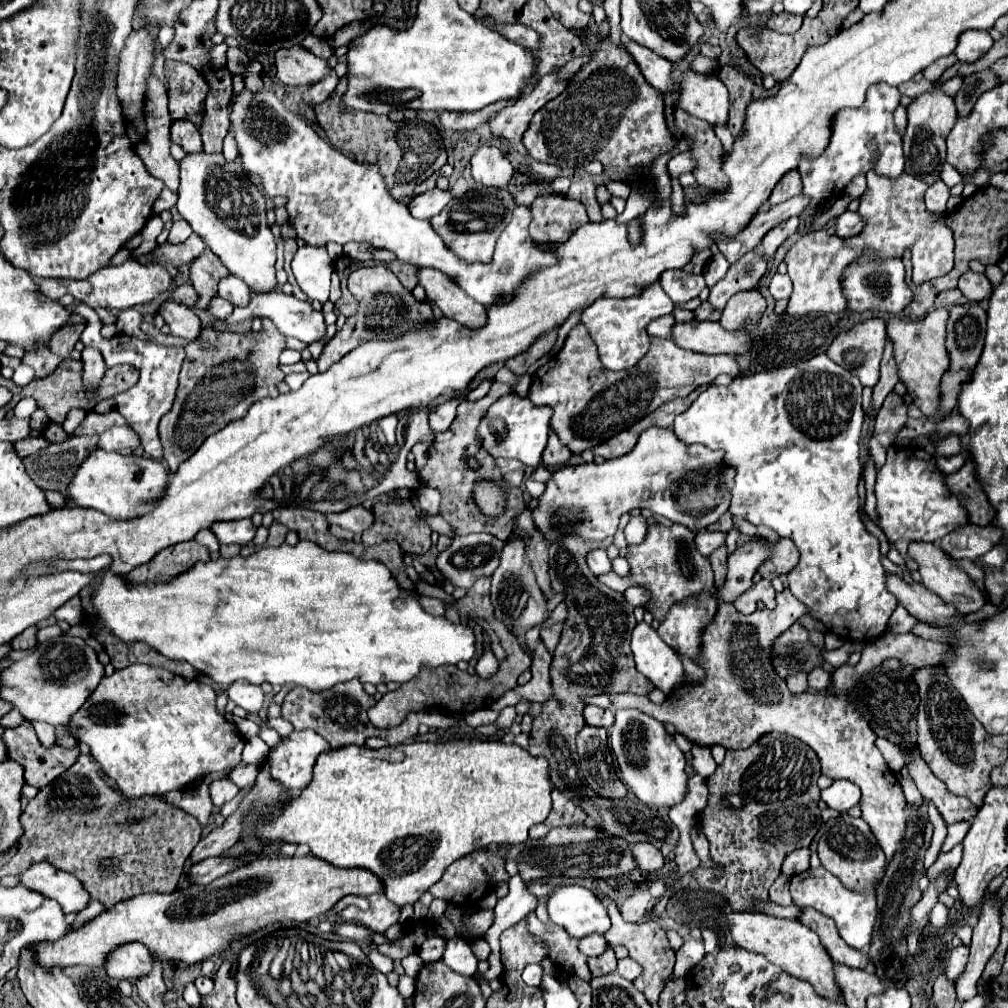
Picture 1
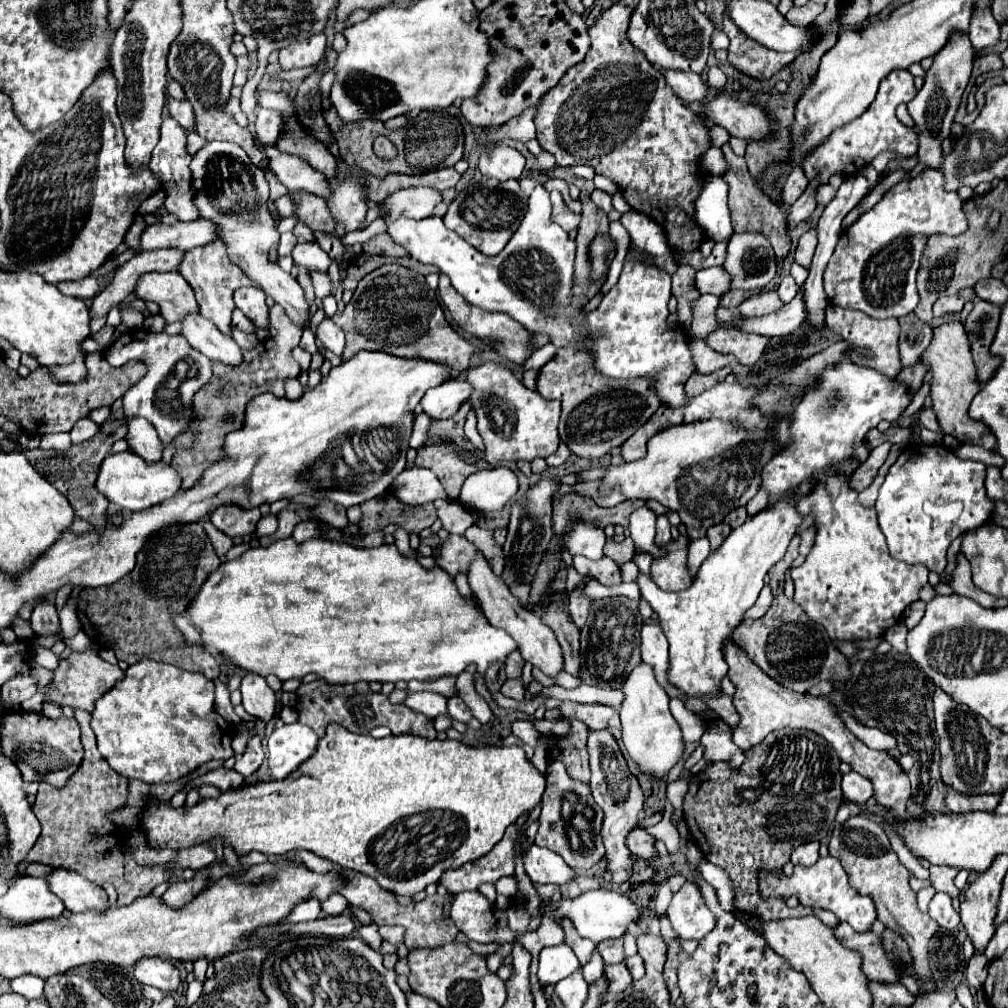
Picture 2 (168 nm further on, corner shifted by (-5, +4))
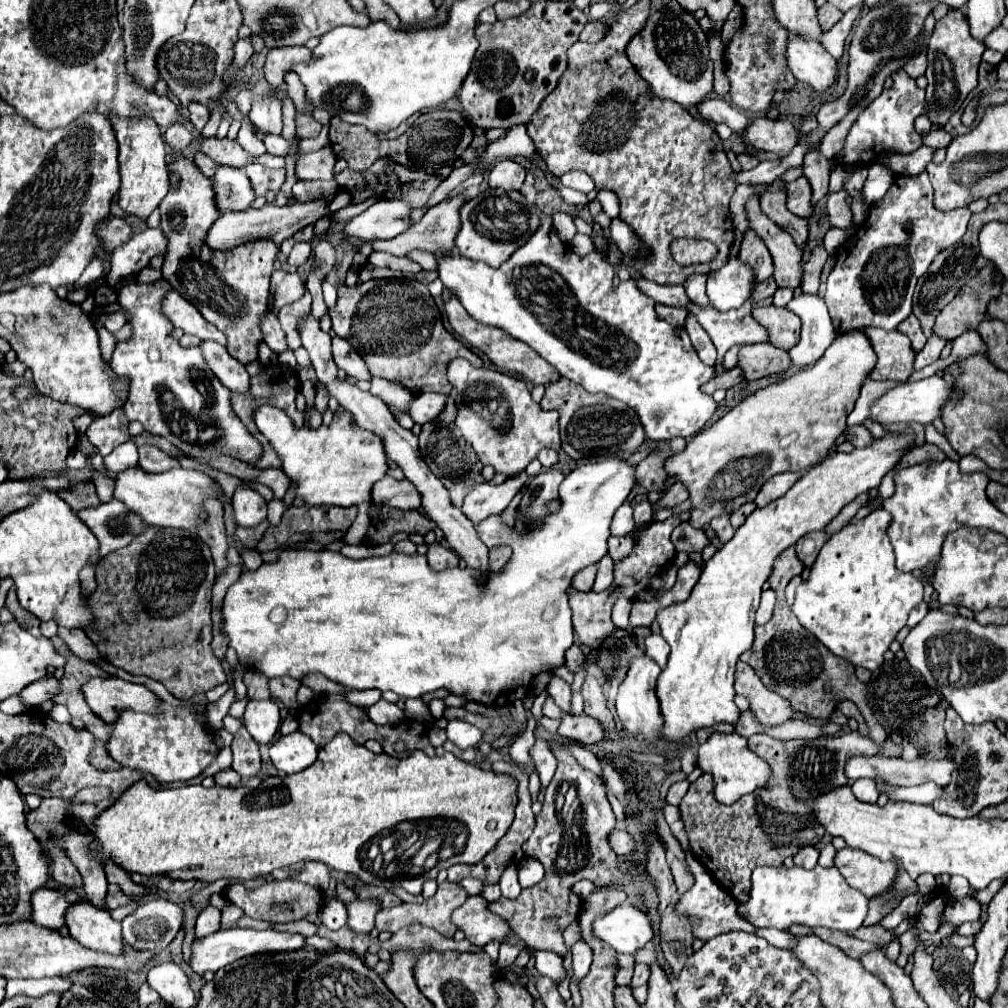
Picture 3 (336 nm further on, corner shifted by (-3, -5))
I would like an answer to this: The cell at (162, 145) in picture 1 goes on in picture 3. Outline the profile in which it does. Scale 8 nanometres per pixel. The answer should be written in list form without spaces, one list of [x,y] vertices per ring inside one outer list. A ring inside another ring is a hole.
[[[177,156],[167,164],[169,174],[179,176],[177,186],[169,186],[167,196],[159,204],[161,230],[169,238],[167,258],[163,262],[163,280],[167,280],[173,290],[187,298],[203,318],[217,326],[227,336],[227,352],[241,364],[257,360],[259,336],[259,312],[267,308],[269,298],[269,278],[273,272],[273,260],[277,246],[271,240],[255,240],[253,248],[239,246],[237,250],[213,252],[203,244],[207,228],[219,218],[215,212],[215,192],[209,178],[195,166],[187,156]]]

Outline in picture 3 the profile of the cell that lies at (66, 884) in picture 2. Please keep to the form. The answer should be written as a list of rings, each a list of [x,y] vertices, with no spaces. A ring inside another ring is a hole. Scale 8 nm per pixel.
[[[81,900],[67,908],[65,922],[69,934],[87,948],[111,954],[119,954],[123,948],[121,924],[111,918],[107,908],[99,908],[87,900]]]

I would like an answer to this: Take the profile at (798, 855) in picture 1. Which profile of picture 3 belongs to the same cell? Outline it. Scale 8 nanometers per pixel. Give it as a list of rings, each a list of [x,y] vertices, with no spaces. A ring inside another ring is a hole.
[[[803,846],[803,848],[795,854],[793,862],[795,862],[797,866],[803,866],[803,868],[815,868],[815,866],[817,866],[817,858],[819,858],[819,850],[817,850],[815,846]]]

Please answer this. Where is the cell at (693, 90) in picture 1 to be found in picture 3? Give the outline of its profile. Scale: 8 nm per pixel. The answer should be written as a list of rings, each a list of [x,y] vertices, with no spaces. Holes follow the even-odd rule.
[[[755,118],[745,128],[741,140],[763,152],[773,152],[777,156],[787,156],[787,152],[797,144],[795,126],[787,120]]]

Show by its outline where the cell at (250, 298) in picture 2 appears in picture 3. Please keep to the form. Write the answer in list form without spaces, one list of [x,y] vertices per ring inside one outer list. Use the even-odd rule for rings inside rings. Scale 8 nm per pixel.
[[[265,312],[261,316],[261,324],[259,324],[261,332],[263,332],[263,340],[265,344],[273,350],[273,352],[283,352],[287,348],[285,344],[285,336],[283,336],[283,330],[279,326],[279,320],[273,312]]]

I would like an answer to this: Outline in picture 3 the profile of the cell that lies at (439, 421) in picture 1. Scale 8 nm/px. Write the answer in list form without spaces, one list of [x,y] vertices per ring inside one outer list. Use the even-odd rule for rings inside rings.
[[[419,394],[415,396],[415,404],[411,404],[407,414],[417,424],[425,424],[439,418],[439,414],[445,410],[445,402],[447,402],[445,394]]]

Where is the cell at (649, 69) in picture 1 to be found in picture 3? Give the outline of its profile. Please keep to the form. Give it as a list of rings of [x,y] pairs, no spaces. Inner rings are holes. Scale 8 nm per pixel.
[[[705,98],[695,106],[697,114],[707,122],[727,122],[733,132],[743,134],[751,122],[747,114],[741,114],[737,108],[727,104],[723,98]]]

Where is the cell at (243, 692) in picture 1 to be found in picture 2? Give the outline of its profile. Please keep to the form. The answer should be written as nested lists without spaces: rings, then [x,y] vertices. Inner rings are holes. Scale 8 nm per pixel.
[[[247,673],[241,681],[241,693],[243,693],[243,707],[261,721],[271,721],[275,715],[277,697],[275,691],[265,683],[265,677],[257,673]]]

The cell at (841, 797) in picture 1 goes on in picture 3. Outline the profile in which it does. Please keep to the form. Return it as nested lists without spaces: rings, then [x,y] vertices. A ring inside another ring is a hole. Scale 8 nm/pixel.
[[[859,778],[859,780],[855,780],[855,782],[851,784],[851,790],[853,790],[855,798],[861,800],[861,802],[877,802],[877,798],[879,798],[879,792],[877,792],[875,782],[869,780],[869,778]]]

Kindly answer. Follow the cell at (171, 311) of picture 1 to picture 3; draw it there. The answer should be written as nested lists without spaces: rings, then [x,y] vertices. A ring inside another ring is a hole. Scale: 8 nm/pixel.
[[[201,340],[199,344],[207,366],[213,370],[213,374],[233,392],[247,392],[249,388],[249,374],[245,366],[229,356],[229,352],[215,340]]]

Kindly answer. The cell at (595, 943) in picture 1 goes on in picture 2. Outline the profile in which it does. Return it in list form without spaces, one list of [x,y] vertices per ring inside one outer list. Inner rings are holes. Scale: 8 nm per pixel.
[[[607,939],[601,941],[597,945],[601,957],[605,963],[613,965],[613,963],[623,963],[625,961],[625,953],[623,953],[623,939]]]

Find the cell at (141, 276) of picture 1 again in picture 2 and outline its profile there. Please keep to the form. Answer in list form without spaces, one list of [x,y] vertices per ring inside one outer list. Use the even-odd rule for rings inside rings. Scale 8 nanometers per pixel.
[[[177,271],[143,273],[135,287],[135,295],[139,295],[143,301],[157,303],[159,313],[167,323],[183,321],[185,315],[199,311],[193,289]]]

